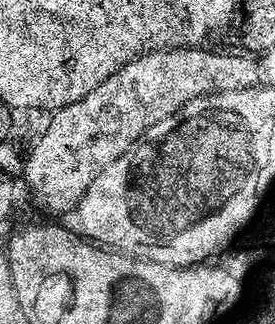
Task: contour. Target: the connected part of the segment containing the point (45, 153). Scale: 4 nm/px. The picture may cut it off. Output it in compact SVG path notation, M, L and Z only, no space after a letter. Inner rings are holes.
M176 47L150 51L101 81L81 101L73 101L73 105L54 112L51 124L44 129L35 148L25 155L21 179L31 190L32 201L51 217L74 212L97 173L105 165L113 165L121 153L142 137L145 129L157 121L165 121L165 117L177 113L177 109L197 97L216 95L218 91L242 91L256 82L256 64L250 63L246 54L221 55L203 50Z

